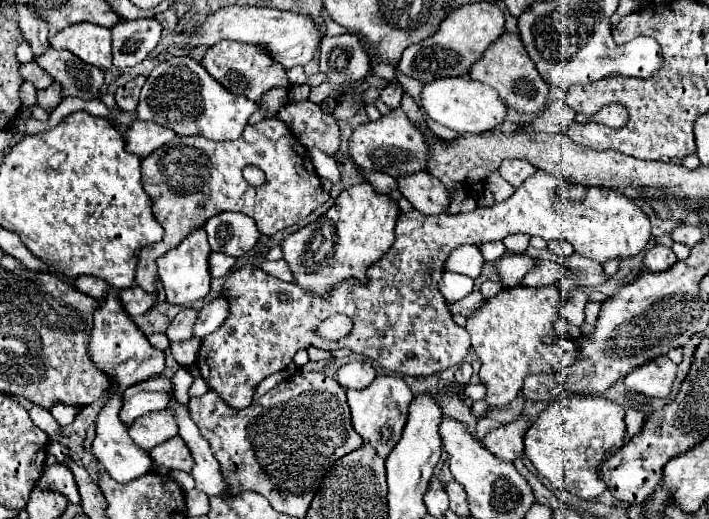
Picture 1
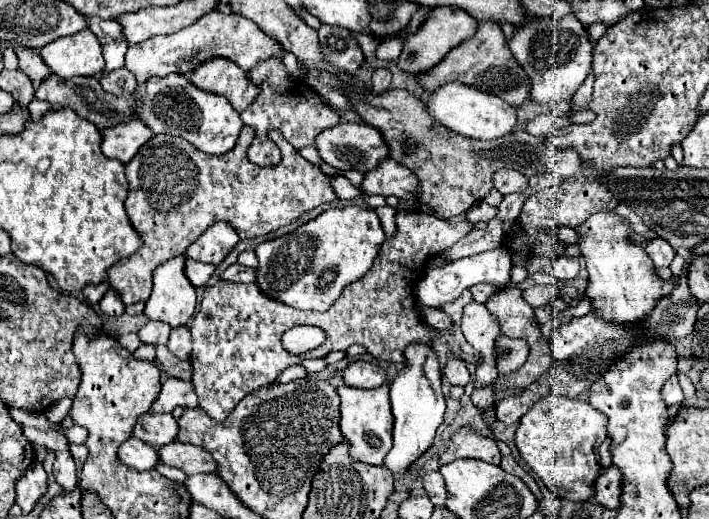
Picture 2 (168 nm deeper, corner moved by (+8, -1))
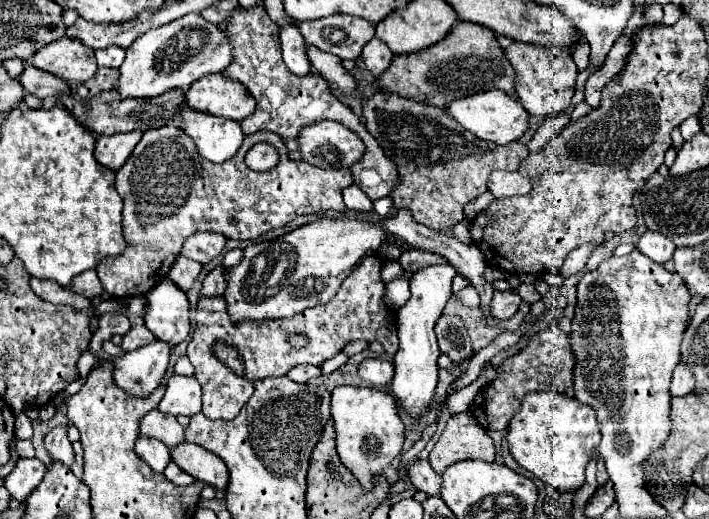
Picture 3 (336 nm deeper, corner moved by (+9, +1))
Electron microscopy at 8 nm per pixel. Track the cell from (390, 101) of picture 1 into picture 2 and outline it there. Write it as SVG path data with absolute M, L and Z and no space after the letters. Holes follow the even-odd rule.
M388 68L374 70L374 74L372 74L372 94L384 94L390 86L390 80L392 80L392 74L390 74Z

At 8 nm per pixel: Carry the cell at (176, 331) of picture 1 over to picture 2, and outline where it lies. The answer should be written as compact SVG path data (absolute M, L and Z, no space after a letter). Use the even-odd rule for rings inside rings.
M150 320L150 322L138 332L138 336L140 336L140 340L142 340L144 344L166 344L168 338L170 338L170 332L172 332L170 324Z

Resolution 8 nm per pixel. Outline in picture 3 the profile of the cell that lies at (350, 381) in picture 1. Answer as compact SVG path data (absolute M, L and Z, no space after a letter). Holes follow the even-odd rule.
M367 358L359 364L359 376L373 386L381 386L381 384L389 384L395 376L395 366L391 360L387 358Z

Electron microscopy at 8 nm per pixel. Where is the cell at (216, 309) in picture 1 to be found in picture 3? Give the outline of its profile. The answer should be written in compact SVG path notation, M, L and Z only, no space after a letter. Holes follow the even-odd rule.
M153 342L141 350L111 358L115 384L131 398L147 398L159 388L167 372L171 348L169 344Z

